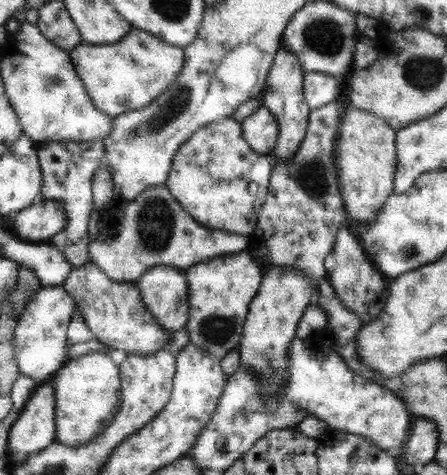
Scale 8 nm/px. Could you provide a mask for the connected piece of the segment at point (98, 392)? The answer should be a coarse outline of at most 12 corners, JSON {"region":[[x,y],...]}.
{"region":[[106,351],[52,377],[55,441],[80,447],[120,409],[120,369]]}

